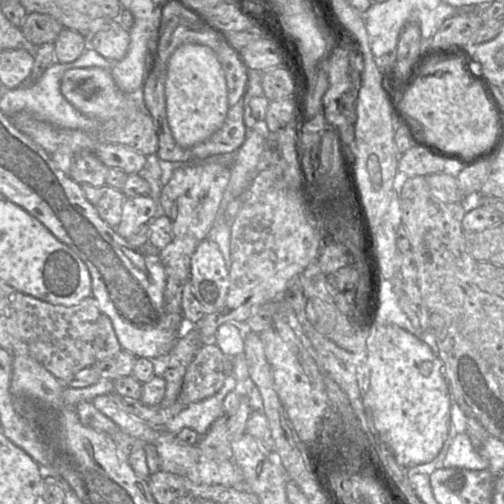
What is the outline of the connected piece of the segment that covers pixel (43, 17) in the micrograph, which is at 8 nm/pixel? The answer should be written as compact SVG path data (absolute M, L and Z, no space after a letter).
M37 12L28 13L20 30L24 37L35 46L54 43L64 27L52 16Z

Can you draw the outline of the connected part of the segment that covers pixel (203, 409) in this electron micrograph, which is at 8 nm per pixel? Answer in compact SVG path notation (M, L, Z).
M229 375L217 393L189 404L169 420L163 428L171 434L176 434L187 427L194 430L199 436L205 435L211 424L224 414L223 400L229 392L235 390L237 382L232 375Z

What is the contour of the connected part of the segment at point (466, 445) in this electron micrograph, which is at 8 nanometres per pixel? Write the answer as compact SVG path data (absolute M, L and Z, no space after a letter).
M465 433L454 437L443 460L443 468L463 468L467 470L488 469L489 461L478 454Z

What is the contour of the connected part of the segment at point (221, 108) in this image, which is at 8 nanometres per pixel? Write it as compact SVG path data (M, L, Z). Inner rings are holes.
M186 43L175 49L167 63L165 102L171 133L183 148L205 141L222 126L229 110L226 77L210 47Z

